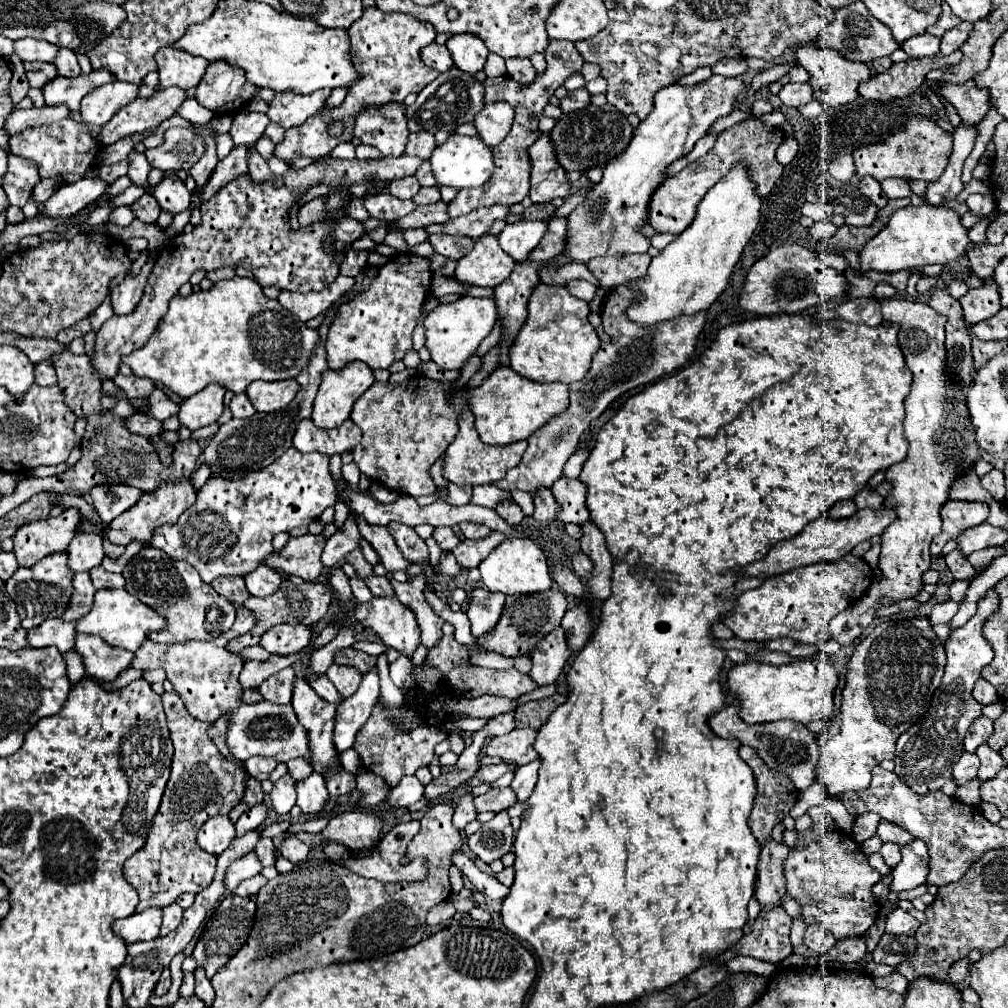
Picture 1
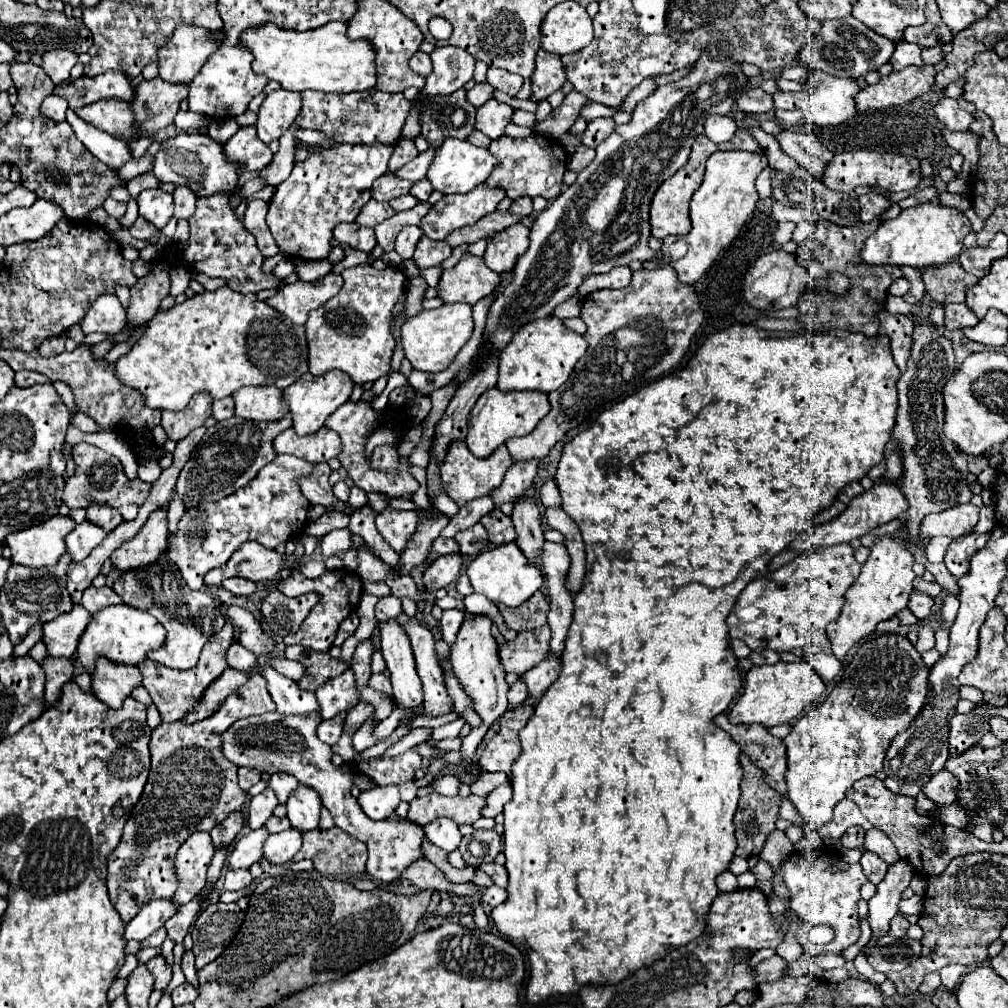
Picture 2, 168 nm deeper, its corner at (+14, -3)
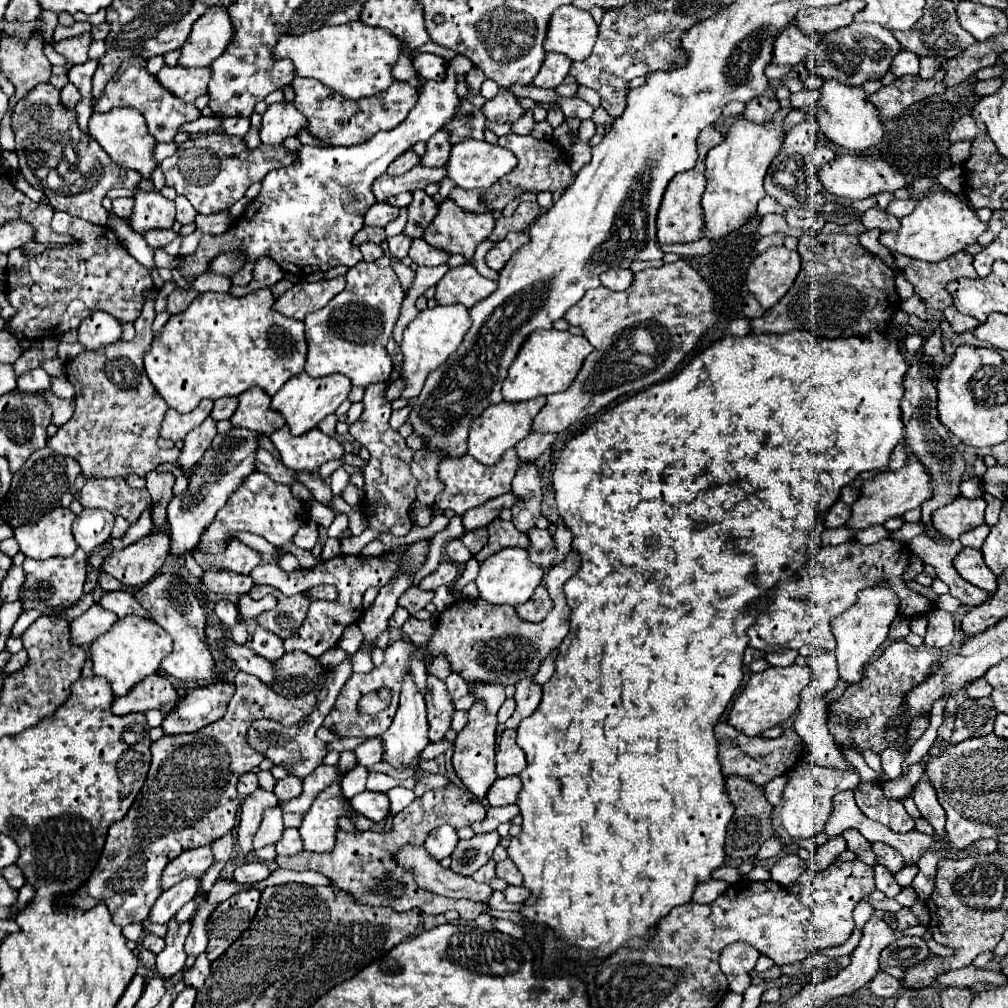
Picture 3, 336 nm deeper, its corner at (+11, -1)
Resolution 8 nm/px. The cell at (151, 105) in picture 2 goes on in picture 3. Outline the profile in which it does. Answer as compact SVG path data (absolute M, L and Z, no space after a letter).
M164 66L156 78L164 88L168 88L172 94L180 96L182 100L194 102L198 96L208 92L208 82L212 78L212 68L188 68L188 66Z

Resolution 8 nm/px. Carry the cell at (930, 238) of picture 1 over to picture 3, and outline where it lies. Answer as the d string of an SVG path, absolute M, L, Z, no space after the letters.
M948 190L928 192L916 206L916 210L904 216L900 230L880 234L880 244L884 244L892 252L906 254L910 258L918 258L924 262L940 262L950 258L952 254L964 250L970 244L976 244L976 238L986 232L986 224L978 220L976 212L964 202L958 200Z

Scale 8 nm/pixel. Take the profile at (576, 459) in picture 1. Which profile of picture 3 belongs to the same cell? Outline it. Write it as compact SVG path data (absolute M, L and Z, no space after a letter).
M560 522L560 524L558 524L558 528L556 528L554 540L556 540L556 548L558 548L558 552L556 552L554 560L552 560L552 564L556 566L556 564L560 564L560 562L564 562L564 560L566 560L564 556L570 552L570 544L572 544L572 534L568 532L568 528L564 528L564 526L562 526L562 522Z

